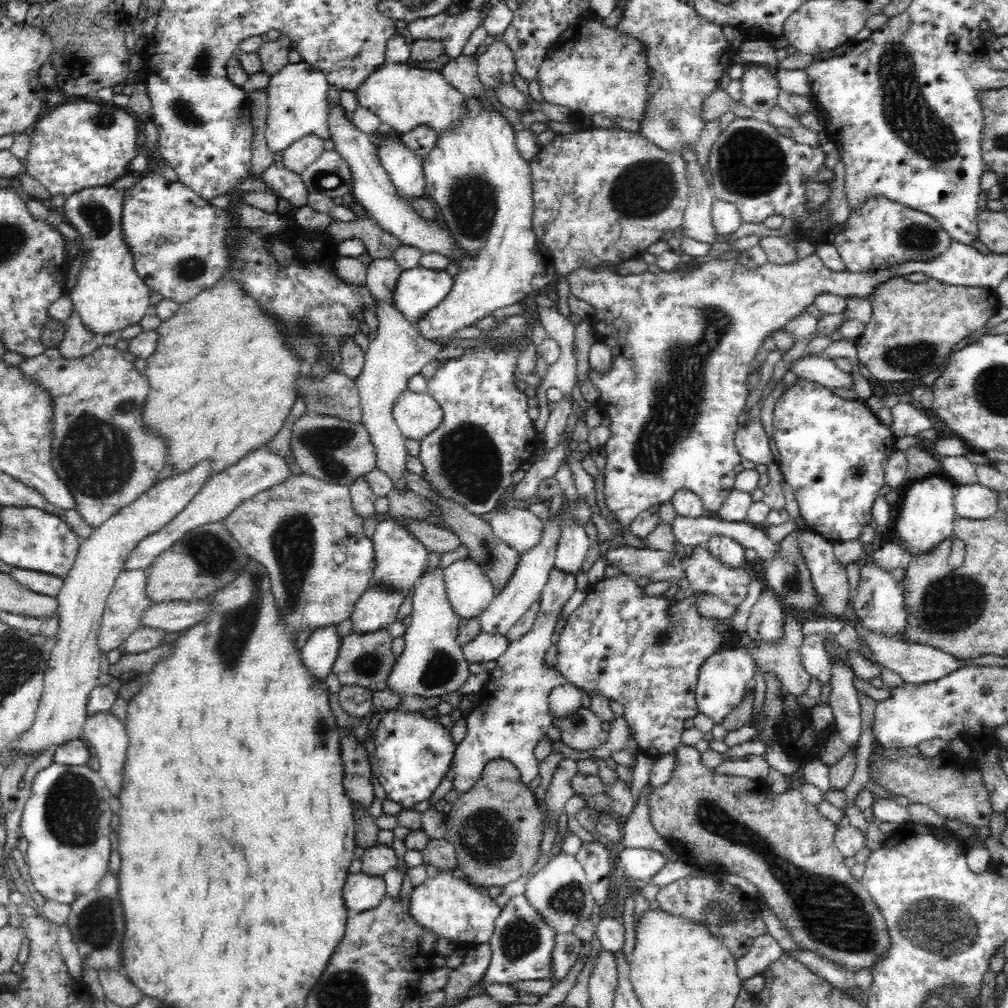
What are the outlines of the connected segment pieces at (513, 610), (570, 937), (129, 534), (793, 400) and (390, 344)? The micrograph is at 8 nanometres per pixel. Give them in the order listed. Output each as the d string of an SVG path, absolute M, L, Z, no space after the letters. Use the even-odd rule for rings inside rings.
M558 512L556 519L545 522L542 540L532 550L528 550L526 554L519 556L517 565L508 577L502 590L495 594L492 602L483 610L483 614L477 617L481 633L506 635L532 608L532 604L539 599L542 589L546 586L550 569L555 566L555 548L559 539L560 523L561 514Z
M571 932L568 934L558 934L555 936L555 946L551 952L552 974L550 980L560 982L568 976L571 968L575 965L578 953L582 952L583 945Z
M210 460L200 461L186 472L162 477L130 505L120 509L114 516L93 529L91 537L80 539L79 550L72 570L65 576L57 594L59 604L58 632L56 644L43 677L43 694L38 704L36 718L24 734L17 736L12 748L18 750L41 750L52 744L57 747L65 742L78 739L87 714L88 696L96 686L110 684L114 692L123 684L114 682L112 675L104 674L99 665L104 658L98 649L98 628L103 618L106 600L116 582L116 578L133 548L149 534L166 526L180 511L192 502L193 496L208 482Z
M796 376L787 388L783 390L783 393L775 400L773 411L772 425L774 446L778 448L778 452L781 456L778 465L780 465L781 472L784 473L785 483L792 489L794 498L798 503L799 513L804 526L831 542L850 541L850 538L856 538L858 532L860 532L860 526L862 526L864 522L870 522L870 506L872 506L872 502L877 497L878 489L884 485L883 476L885 464L888 458L890 458L890 455L897 450L895 446L897 437L890 428L884 426L884 424L880 422L875 414L872 414L870 409L862 401L844 399L835 393L833 389L826 388L820 383L798 376Z
M376 258L367 268L367 289L378 298L378 312L376 336L370 340L365 350L363 368L360 369L359 376L353 381L359 394L359 405L362 410L362 420L366 430L370 433L372 444L375 446L377 456L376 469L381 470L392 481L393 489L396 492L408 492L406 484L406 460L408 454L405 447L407 438L401 433L393 418L393 403L396 398L406 389L406 383L411 376L422 372L422 368L428 362L434 362L440 352L449 347L476 348L484 344L482 340L476 338L452 338L448 342L429 341L415 329L414 322L405 320L396 308L393 308L393 288L397 286L397 280L403 274L400 266L393 258Z

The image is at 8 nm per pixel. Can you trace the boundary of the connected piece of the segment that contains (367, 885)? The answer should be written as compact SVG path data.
M362 871L350 874L344 884L343 896L350 914L370 910L387 896L384 877L372 876Z

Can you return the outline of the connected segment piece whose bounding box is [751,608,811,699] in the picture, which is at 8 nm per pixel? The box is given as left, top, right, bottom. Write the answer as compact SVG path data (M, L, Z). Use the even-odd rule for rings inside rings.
M785 609L785 634L777 644L757 643L751 650L756 669L762 673L772 671L782 681L785 693L803 697L809 692L811 677L800 663L800 646L804 641L801 632L804 619L794 615L793 610Z

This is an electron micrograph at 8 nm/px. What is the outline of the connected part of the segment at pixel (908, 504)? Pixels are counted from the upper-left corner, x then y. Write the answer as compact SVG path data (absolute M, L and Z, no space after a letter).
M935 474L909 483L904 498L900 501L900 512L896 518L899 544L909 557L930 552L942 542L953 529L955 518L954 494L957 485L946 474Z

